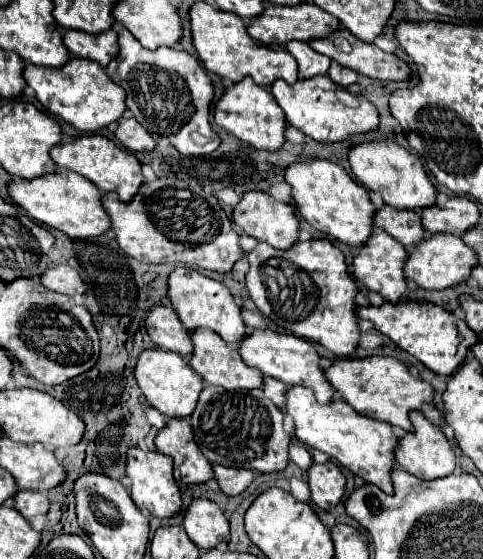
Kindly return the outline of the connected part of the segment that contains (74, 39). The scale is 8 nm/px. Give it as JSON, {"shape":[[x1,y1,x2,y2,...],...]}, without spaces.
{"shape":[[111,27,95,37,85,31,65,31,63,43,75,57,85,57,97,61,101,67,107,67,111,59,117,57,117,31]]}

